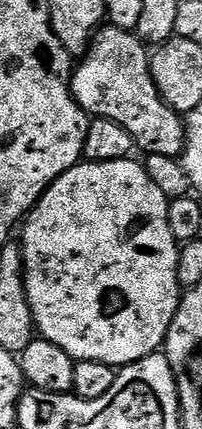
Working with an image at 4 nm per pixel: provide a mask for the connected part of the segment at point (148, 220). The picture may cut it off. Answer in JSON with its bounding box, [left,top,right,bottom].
[19,157,183,368]

